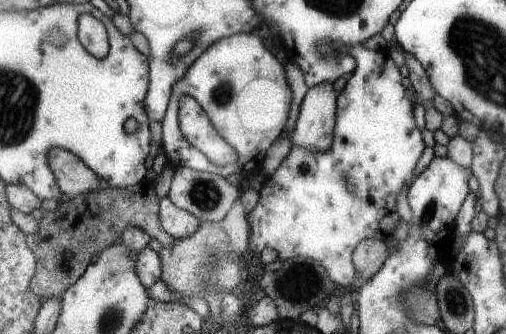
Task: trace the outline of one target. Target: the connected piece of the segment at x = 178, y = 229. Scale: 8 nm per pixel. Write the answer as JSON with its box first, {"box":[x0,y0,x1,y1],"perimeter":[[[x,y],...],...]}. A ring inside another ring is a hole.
{"box":[158,195,200,240],"perimeter":[[[168,195],[159,199],[158,215],[164,232],[173,236],[175,240],[192,235],[200,224],[197,217],[176,206]]]}

